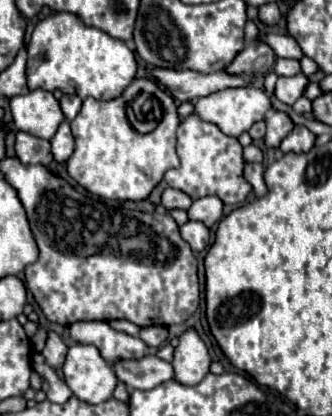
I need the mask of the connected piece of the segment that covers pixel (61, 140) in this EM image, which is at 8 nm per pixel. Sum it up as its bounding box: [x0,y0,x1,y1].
[51,121,73,161]

